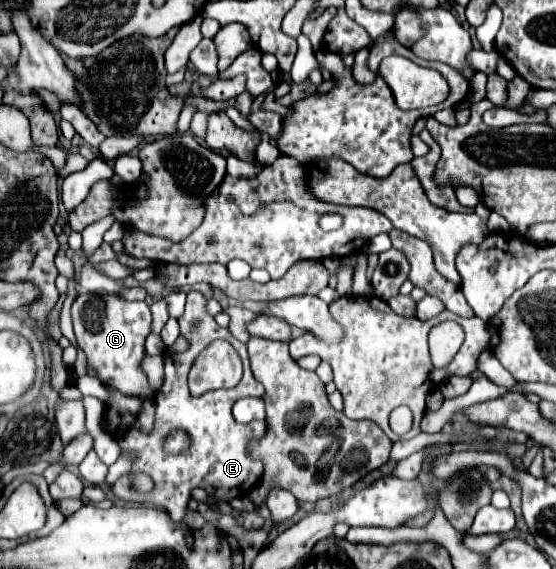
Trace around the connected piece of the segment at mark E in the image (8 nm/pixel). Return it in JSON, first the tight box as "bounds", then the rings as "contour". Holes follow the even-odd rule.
{"bounds":[113,291,267,523],"contour":[[[197,291],[187,293],[185,313],[179,319],[179,325],[181,325],[181,335],[187,337],[191,347],[185,353],[171,353],[171,351],[163,353],[163,359],[165,359],[165,383],[159,389],[159,393],[155,395],[157,411],[155,411],[153,429],[149,433],[127,431],[121,437],[117,437],[117,443],[121,447],[121,455],[133,457],[135,471],[149,473],[153,477],[153,481],[155,481],[155,489],[151,493],[147,493],[147,495],[133,493],[129,489],[129,475],[119,477],[115,481],[115,485],[113,485],[113,493],[119,499],[135,503],[135,505],[159,507],[159,509],[167,511],[169,517],[175,523],[179,523],[183,519],[193,487],[201,487],[211,497],[215,497],[217,501],[225,501],[225,503],[229,503],[231,499],[243,495],[251,487],[255,487],[261,481],[263,463],[253,459],[251,453],[247,451],[247,447],[249,447],[249,441],[263,439],[263,435],[267,433],[267,423],[265,421],[253,421],[249,425],[241,425],[231,415],[231,407],[233,407],[233,403],[237,399],[251,397],[251,395],[263,397],[265,387],[259,381],[255,381],[255,377],[251,373],[247,347],[243,343],[239,343],[237,339],[233,339],[229,329],[219,327],[215,323],[215,319],[205,313],[205,297],[201,293],[197,293]],[[215,339],[227,339],[237,349],[237,353],[239,353],[239,357],[243,361],[243,379],[235,389],[217,389],[217,391],[207,391],[201,397],[191,397],[189,389],[187,389],[189,369],[191,369],[193,361],[199,357],[199,353],[209,343],[213,343]],[[177,429],[181,429],[181,431],[185,431],[189,435],[191,447],[187,451],[183,451],[183,453],[167,453],[163,449],[165,437],[171,431],[177,431]]]}

